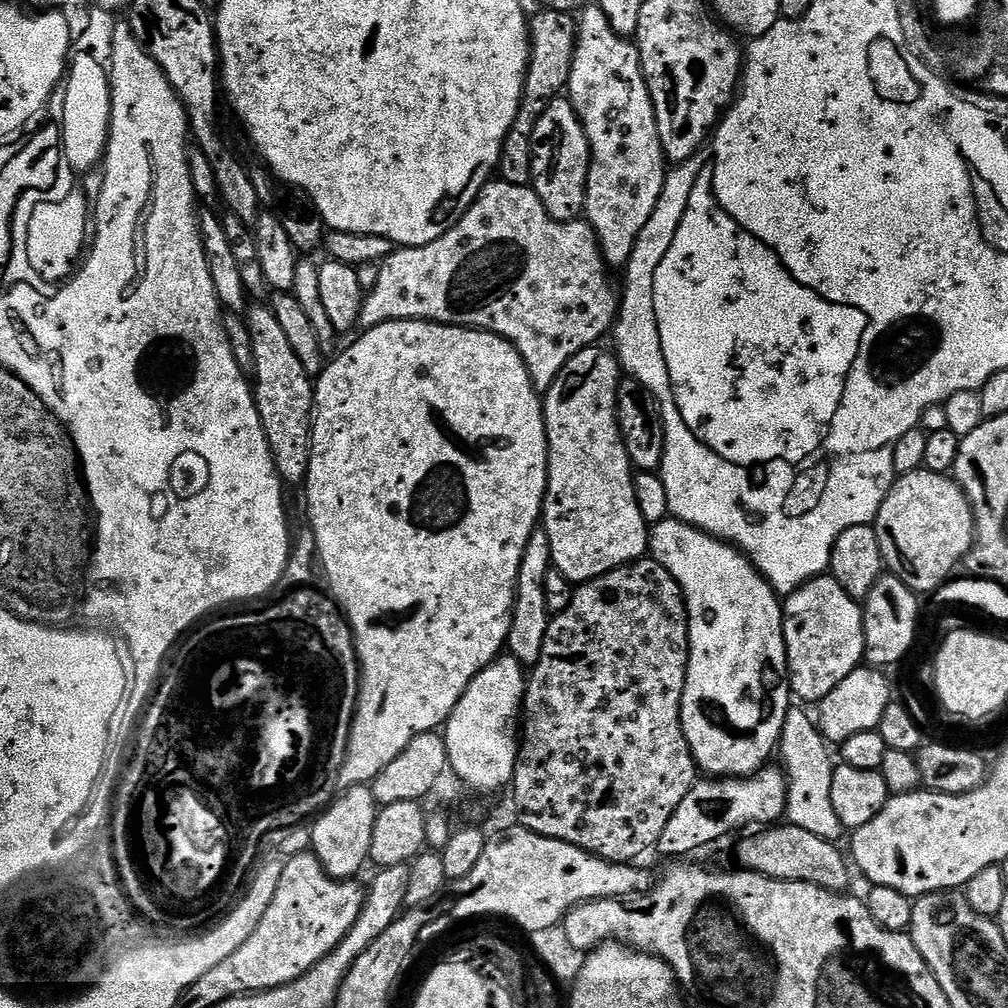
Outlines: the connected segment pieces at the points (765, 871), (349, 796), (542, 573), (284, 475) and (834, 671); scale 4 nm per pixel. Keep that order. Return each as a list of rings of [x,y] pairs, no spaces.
[[[785,823],[784,828],[776,827],[780,826],[757,831],[760,832],[757,836],[748,836],[737,846],[736,860],[741,869],[769,876],[772,880],[806,882],[831,892],[844,892],[847,889],[853,869],[849,857],[845,853],[843,856],[833,841],[818,838],[818,834],[810,834],[810,830],[802,830],[789,823]]]
[[[361,786],[343,789],[332,803],[315,817],[311,825],[311,851],[316,853],[320,865],[336,880],[353,879],[357,875],[355,872],[364,863],[369,863],[377,811],[378,805],[371,787]]]
[[[542,530],[533,532],[530,542],[526,542],[526,554],[522,554],[520,577],[516,583],[516,601],[512,607],[512,625],[508,631],[507,651],[512,657],[525,666],[538,662],[542,654],[542,642],[546,638],[546,630],[550,613],[546,606],[546,574],[553,571],[550,538]]]
[[[249,307],[246,323],[253,342],[256,409],[276,463],[276,472],[285,485],[303,485],[308,478],[308,463],[312,457],[313,377],[309,376],[302,362],[298,362],[298,354],[294,354],[271,307]]]
[[[825,574],[815,580],[807,580],[797,592],[791,592],[782,604],[784,610],[784,641],[788,655],[788,682],[793,697],[805,705],[819,705],[821,700],[856,668],[861,667],[866,656],[864,643],[864,610],[861,601],[850,598],[842,586]]]

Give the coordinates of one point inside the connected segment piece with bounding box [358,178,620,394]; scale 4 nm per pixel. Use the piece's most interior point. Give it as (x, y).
(506, 267)

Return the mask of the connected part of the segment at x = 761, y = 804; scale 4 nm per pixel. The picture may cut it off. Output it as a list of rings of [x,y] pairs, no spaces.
[[[765,766],[747,778],[704,778],[692,785],[678,810],[666,822],[658,852],[668,858],[688,858],[691,852],[728,836],[747,824],[768,826],[785,815],[788,807],[788,777],[779,767]]]

